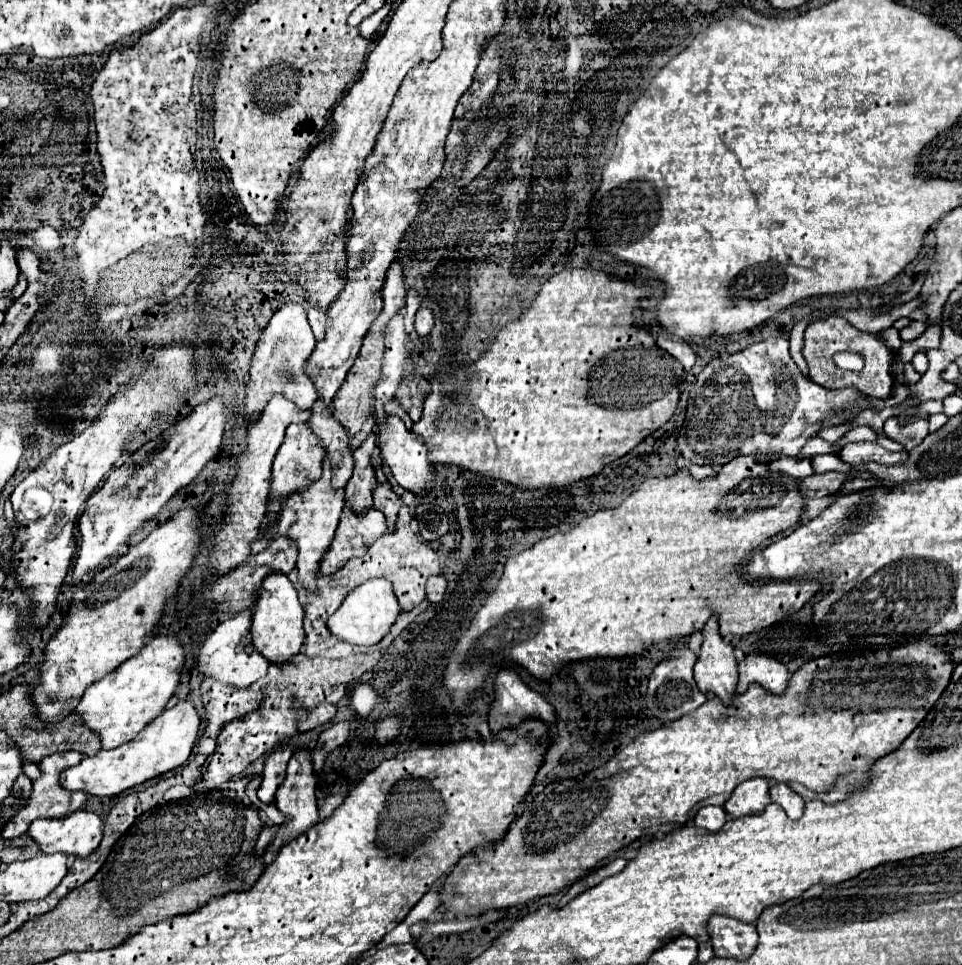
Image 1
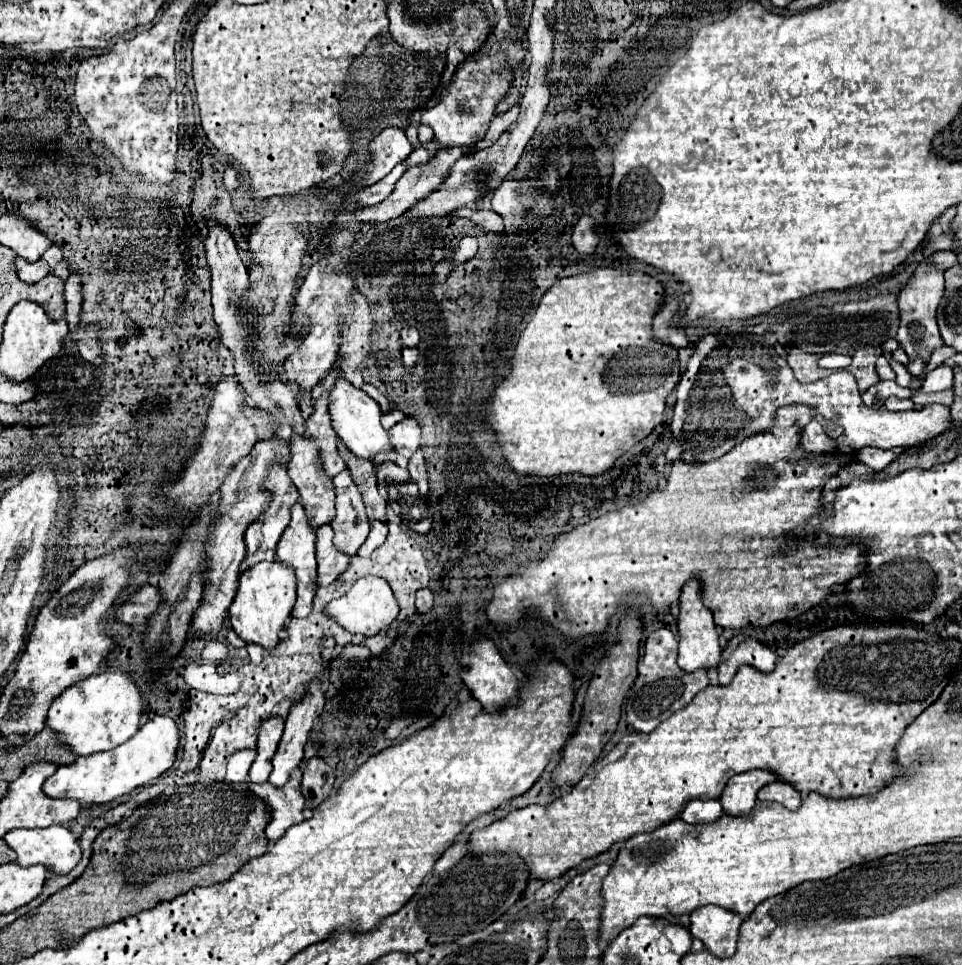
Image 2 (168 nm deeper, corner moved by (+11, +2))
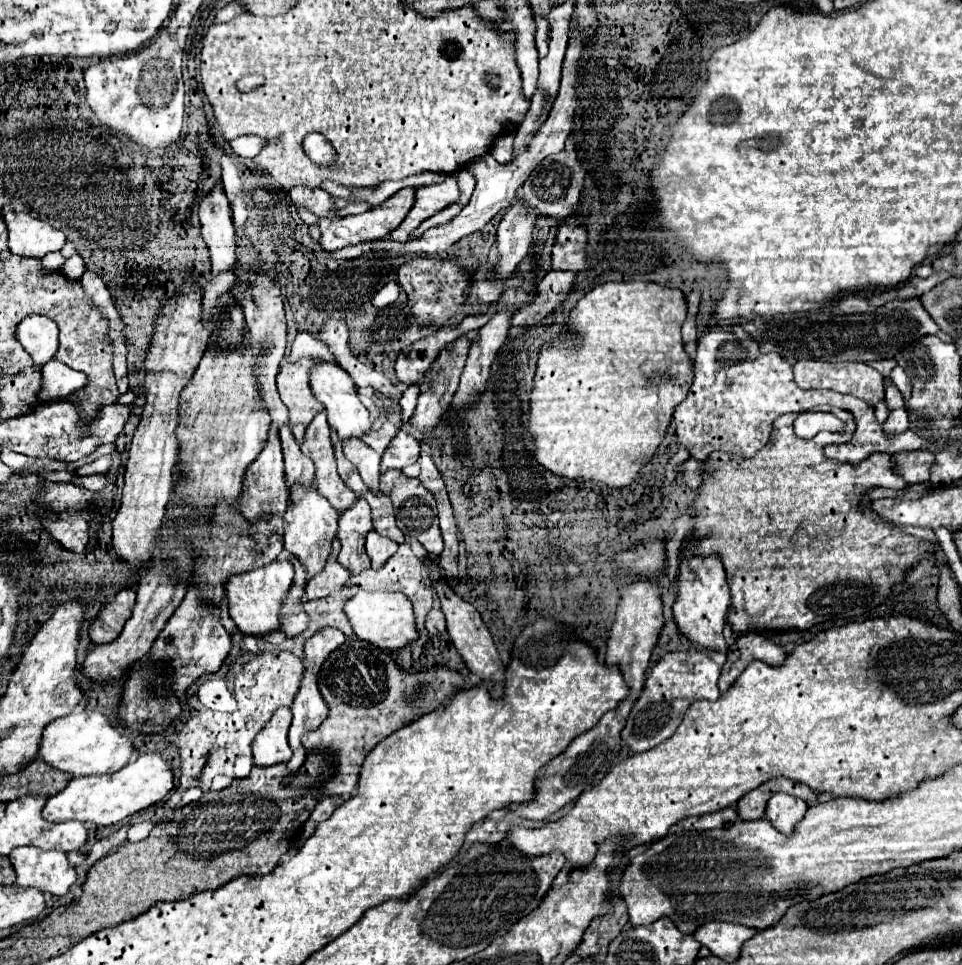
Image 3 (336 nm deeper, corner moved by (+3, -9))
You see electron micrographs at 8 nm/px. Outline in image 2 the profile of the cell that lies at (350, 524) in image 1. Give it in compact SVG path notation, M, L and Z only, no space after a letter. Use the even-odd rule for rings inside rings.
M322 525L316 533L316 561L318 561L318 585L330 585L340 573L346 571L352 557L336 551L332 545L332 527Z

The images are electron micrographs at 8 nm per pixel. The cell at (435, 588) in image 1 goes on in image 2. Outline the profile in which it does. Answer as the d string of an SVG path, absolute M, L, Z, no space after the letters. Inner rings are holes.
M420 589L416 593L416 609L418 613L428 613L434 605L434 599L432 599L432 591L430 589Z

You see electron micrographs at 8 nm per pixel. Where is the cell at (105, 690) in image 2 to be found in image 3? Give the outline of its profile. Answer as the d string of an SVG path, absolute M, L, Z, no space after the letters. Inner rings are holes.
M80 706L68 716L50 722L42 734L42 744L38 756L50 766L70 772L74 776L88 774L112 774L128 764L134 752L134 742L114 726L100 708Z

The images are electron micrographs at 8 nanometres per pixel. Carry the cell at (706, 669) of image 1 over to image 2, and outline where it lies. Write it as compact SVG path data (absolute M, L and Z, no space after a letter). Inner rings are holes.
M692 577L688 583L684 583L680 593L680 613L678 613L678 665L684 671L696 671L696 669L710 669L720 663L722 647L718 643L716 625L712 621L712 611L704 607L702 603L702 583L700 579Z

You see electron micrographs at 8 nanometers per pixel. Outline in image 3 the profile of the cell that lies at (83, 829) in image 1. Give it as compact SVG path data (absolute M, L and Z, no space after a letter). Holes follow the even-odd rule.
M20 846L12 850L8 858L16 870L16 886L32 886L54 896L64 896L76 882L76 870L64 850Z

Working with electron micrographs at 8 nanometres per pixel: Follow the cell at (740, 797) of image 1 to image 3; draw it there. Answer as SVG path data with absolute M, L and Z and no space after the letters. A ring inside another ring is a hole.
M774 778L774 780L768 780L764 784L760 784L758 788L754 788L752 792L744 794L738 804L736 804L736 812L742 820L760 820L764 818L764 806L768 802L768 798L776 792L786 792L786 794L792 794L796 798L804 798L806 802L814 802L818 798L816 792L808 790L808 786L804 784L796 784L788 778Z

